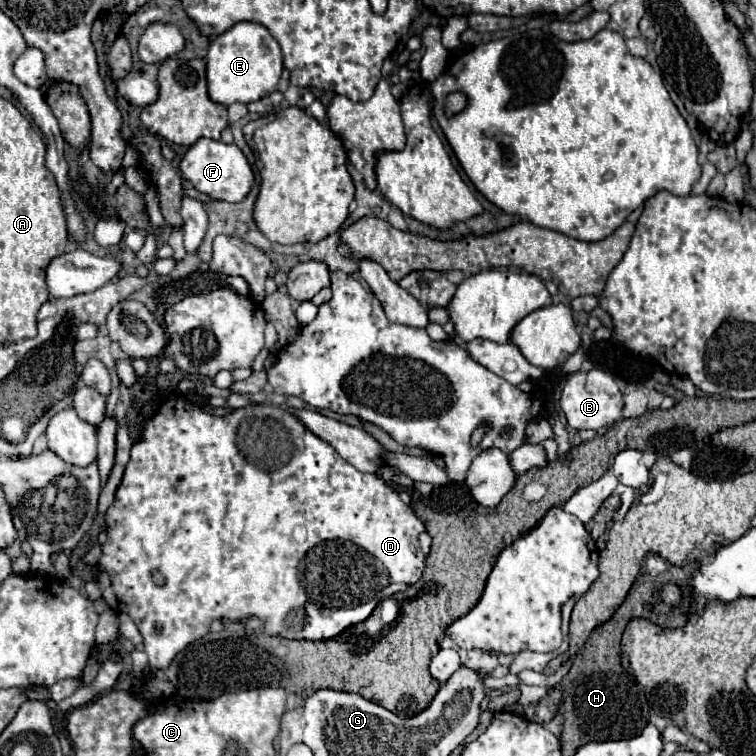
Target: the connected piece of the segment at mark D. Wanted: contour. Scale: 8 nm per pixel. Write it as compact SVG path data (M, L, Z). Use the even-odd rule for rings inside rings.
M182 395L170 397L160 411L144 425L142 439L132 447L130 461L126 465L122 483L116 491L114 503L106 511L108 541L102 545L100 575L98 583L104 593L104 601L114 609L128 613L138 625L144 637L144 651L148 655L150 667L164 669L170 665L176 653L186 645L200 639L204 629L210 627L214 619L240 621L242 617L258 617L262 621L262 633L270 637L284 639L306 639L306 641L326 641L340 635L344 629L366 621L378 607L382 597L392 597L414 585L424 573L424 555L420 551L418 537L426 531L418 515L400 499L400 495L384 483L378 475L360 473L356 467L346 463L332 445L314 435L306 425L288 409L274 405L248 405L236 409L224 417L214 417L202 409L186 403ZM298 565L306 565L306 589L298 579ZM152 571L160 571L166 577L164 587L156 587L152 581Z

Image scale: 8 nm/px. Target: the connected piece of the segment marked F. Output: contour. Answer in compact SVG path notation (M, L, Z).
M198 139L180 159L182 179L188 181L200 193L210 195L212 199L226 203L240 203L252 191L254 173L244 157L244 153L236 145L226 145L214 139Z

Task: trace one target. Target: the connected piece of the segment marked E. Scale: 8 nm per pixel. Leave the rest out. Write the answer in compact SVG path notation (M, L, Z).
M240 21L222 35L218 35L206 55L206 75L208 75L208 95L212 101L230 103L250 103L258 101L276 91L282 75L282 51L278 41L260 23Z

